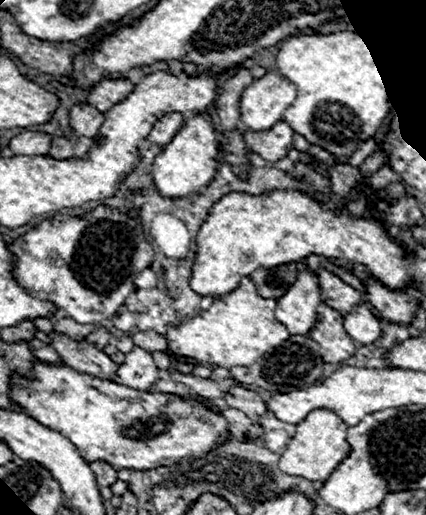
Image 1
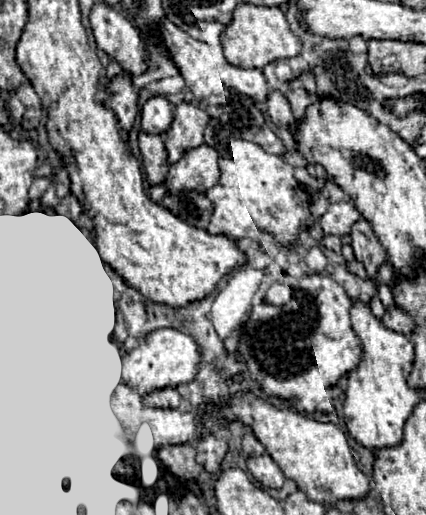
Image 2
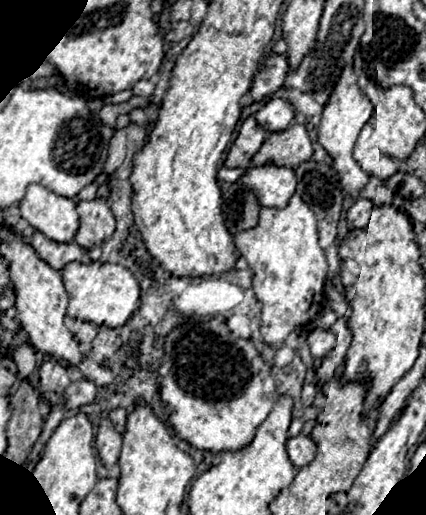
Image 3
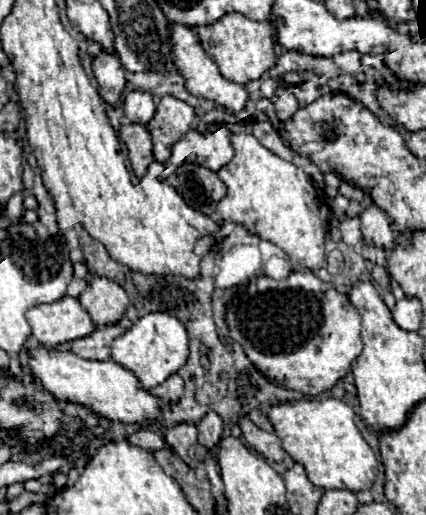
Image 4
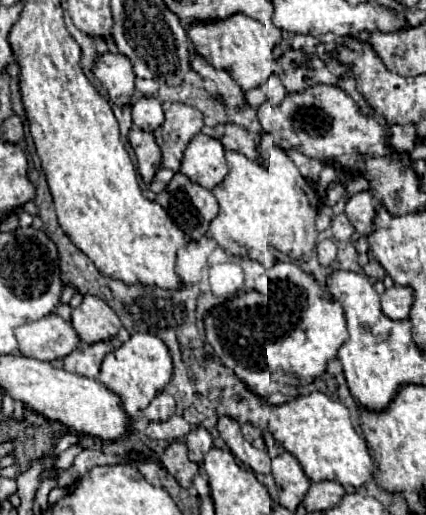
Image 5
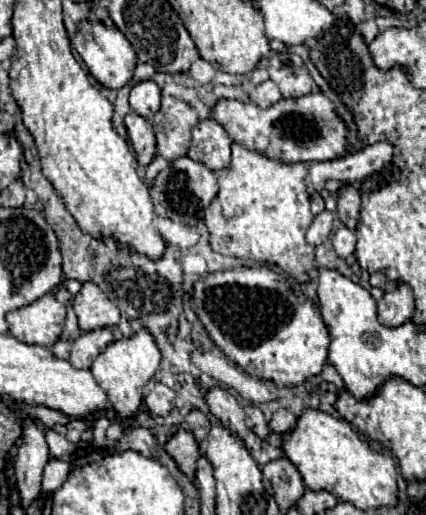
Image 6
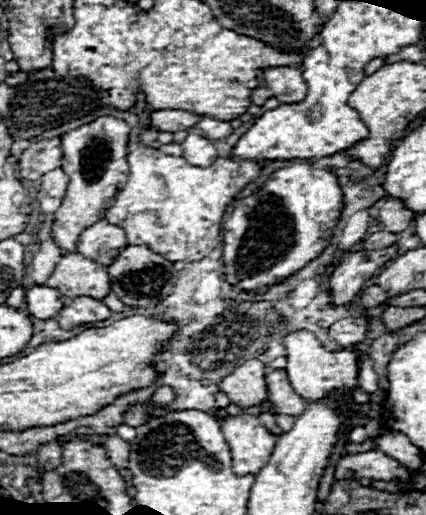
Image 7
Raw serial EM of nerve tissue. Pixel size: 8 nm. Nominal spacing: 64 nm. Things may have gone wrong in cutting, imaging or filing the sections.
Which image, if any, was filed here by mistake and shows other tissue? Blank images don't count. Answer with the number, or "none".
none

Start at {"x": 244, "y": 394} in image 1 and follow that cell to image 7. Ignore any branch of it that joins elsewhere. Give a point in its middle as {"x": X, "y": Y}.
{"x": 55, "y": 183}

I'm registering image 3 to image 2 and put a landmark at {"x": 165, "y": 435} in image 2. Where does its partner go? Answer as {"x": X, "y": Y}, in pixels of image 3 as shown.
{"x": 59, "y": 353}

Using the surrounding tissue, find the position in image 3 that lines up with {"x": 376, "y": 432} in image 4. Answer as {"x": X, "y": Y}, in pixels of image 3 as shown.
{"x": 197, "y": 507}

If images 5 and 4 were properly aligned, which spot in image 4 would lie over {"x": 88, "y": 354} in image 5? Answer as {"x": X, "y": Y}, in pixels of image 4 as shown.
{"x": 98, "y": 335}

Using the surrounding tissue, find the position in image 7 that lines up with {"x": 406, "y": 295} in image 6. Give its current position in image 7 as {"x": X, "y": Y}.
{"x": 279, "y": 72}

